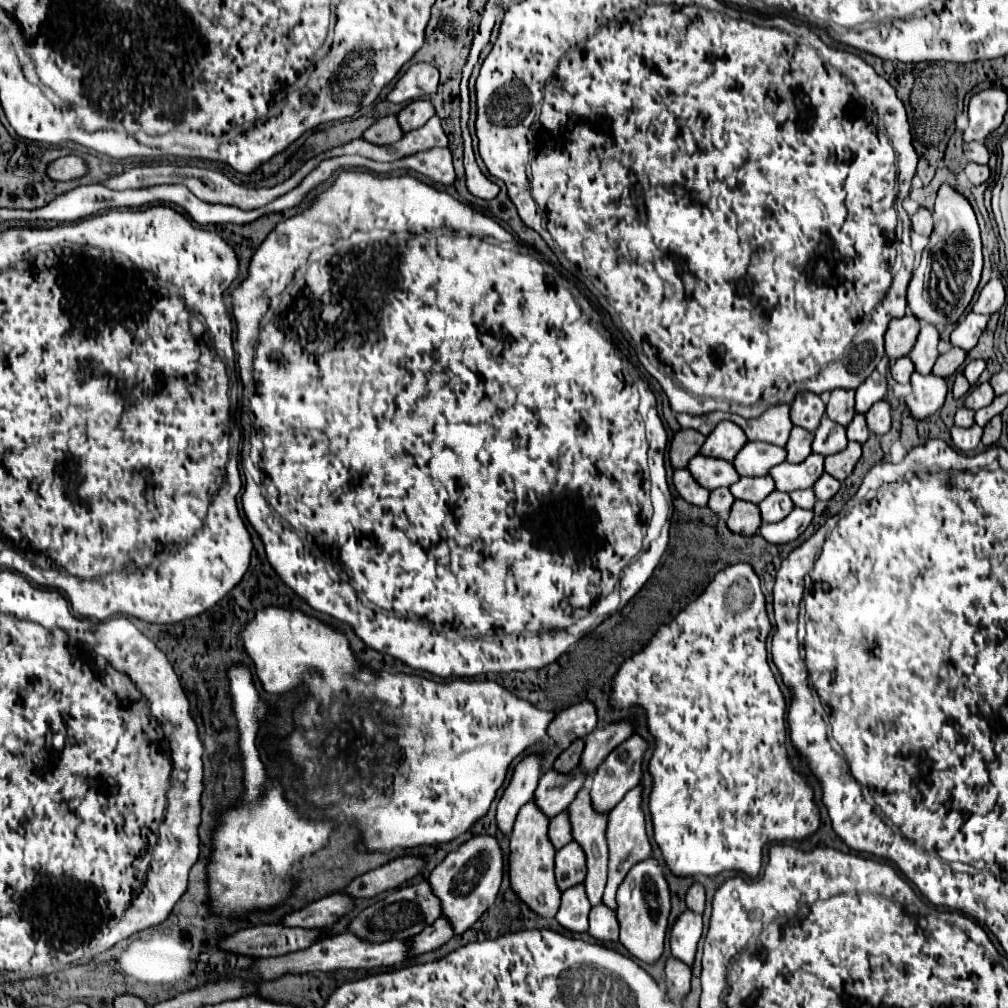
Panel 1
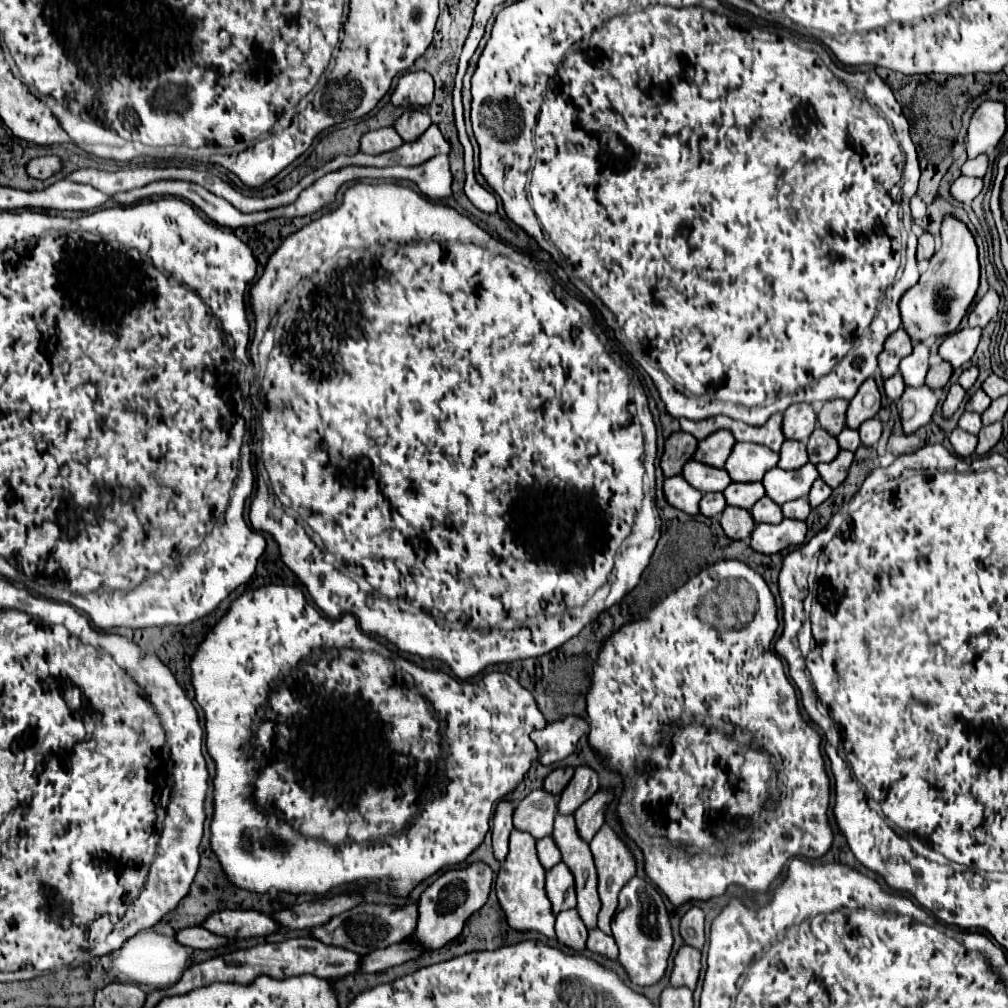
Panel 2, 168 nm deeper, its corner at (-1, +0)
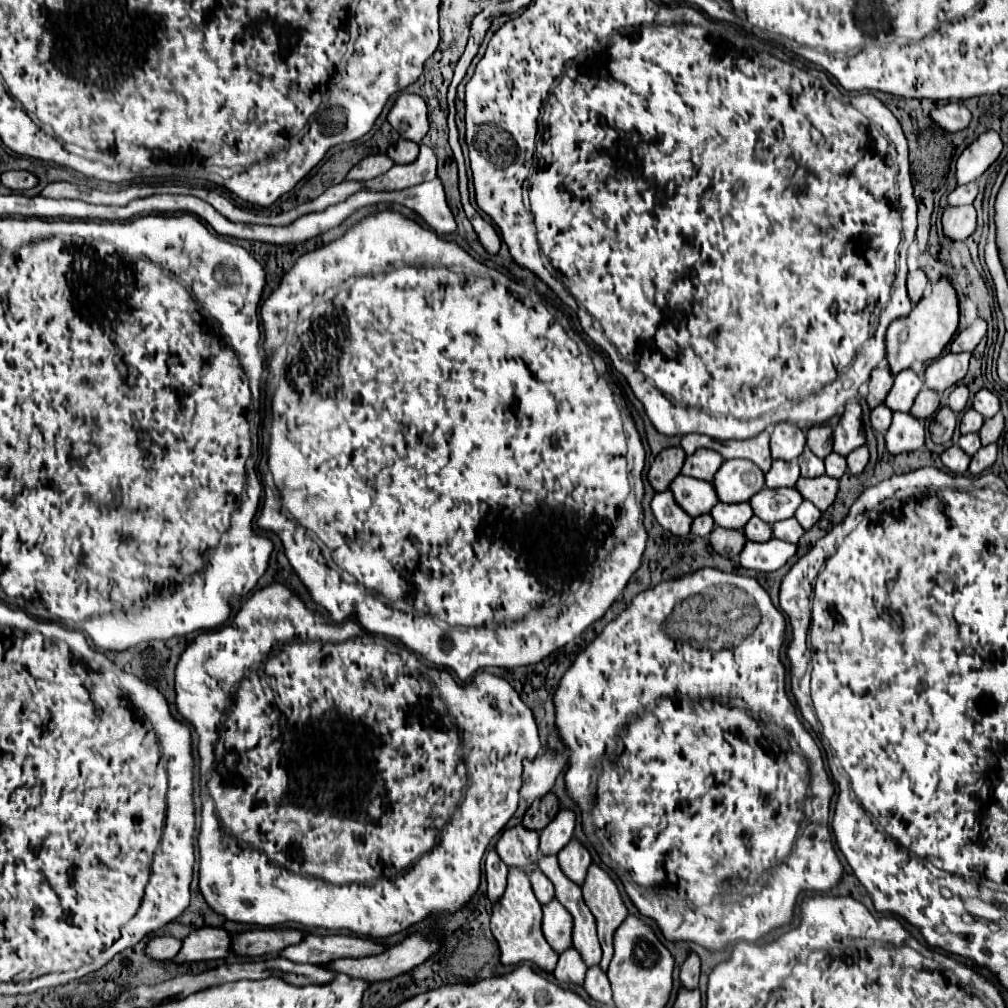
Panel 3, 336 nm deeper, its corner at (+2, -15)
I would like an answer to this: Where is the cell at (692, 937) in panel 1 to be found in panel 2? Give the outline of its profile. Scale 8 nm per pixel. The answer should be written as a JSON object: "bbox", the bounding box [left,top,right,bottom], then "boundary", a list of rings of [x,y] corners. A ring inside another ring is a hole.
{"bbox":[670,944,700,990],"boundary":[[[682,944],[674,956],[674,970],[670,974],[672,986],[688,986],[694,990],[700,974],[700,950],[688,944]]]}

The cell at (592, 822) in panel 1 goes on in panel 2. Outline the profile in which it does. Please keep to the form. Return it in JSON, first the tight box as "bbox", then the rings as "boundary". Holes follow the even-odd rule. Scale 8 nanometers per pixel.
{"bbox":[552,816,600,928],"boundary":[[[556,816],[552,836],[562,852],[562,860],[574,874],[578,914],[584,920],[586,928],[594,928],[596,916],[600,912],[600,898],[598,872],[594,868],[594,858],[590,856],[590,844],[578,836],[574,816]]]}

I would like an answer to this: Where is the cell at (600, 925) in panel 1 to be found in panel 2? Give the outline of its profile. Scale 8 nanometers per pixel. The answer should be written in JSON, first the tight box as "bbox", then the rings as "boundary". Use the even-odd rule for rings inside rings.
{"bbox":[586,928,618,958],"boundary":[[[592,928],[588,930],[588,942],[586,948],[596,952],[596,954],[604,954],[608,958],[616,958],[618,956],[618,946],[614,942],[612,936],[606,936],[600,928]]]}

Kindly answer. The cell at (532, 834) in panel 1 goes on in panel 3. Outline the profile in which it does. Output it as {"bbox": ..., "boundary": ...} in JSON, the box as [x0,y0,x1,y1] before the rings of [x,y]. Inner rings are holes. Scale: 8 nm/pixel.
{"bbox":[491,869,557,973],"boundary":[[[509,869],[509,883],[503,897],[493,905],[491,915],[491,933],[501,951],[503,965],[517,965],[517,963],[535,963],[539,969],[553,973],[557,965],[557,953],[549,947],[545,937],[541,935],[541,905],[531,891],[529,877],[521,869]]]}

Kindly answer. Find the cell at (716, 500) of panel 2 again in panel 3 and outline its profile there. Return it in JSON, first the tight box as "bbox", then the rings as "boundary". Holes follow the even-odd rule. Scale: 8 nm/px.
{"bbox":[691,515,713,537],"boundary":[[[699,515],[691,523],[691,533],[699,537],[707,537],[713,531],[713,517],[711,515]]]}

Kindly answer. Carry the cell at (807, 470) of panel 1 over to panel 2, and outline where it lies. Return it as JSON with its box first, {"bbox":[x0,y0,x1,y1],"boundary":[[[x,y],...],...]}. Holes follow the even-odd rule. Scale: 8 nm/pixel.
{"bbox":[762,462,818,504],"boundary":[[[808,462],[794,472],[776,466],[770,472],[766,472],[762,484],[766,488],[766,496],[770,496],[778,504],[784,504],[796,498],[806,498],[816,478],[818,478],[818,470],[814,464]]]}

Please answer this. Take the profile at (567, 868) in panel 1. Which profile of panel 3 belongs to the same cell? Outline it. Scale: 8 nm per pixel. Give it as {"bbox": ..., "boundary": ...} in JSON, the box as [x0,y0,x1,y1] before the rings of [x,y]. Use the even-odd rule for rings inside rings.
{"bbox":[543,899,571,955],"boundary":[[[555,899],[543,907],[543,937],[557,955],[571,947],[571,915]]]}

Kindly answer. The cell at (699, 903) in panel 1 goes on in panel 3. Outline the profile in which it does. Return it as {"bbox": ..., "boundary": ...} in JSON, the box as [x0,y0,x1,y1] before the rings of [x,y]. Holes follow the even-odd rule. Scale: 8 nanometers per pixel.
{"bbox":[681,953,699,989],"boundary":[[[695,953],[689,955],[681,967],[681,983],[685,989],[697,989],[699,987],[699,957]]]}

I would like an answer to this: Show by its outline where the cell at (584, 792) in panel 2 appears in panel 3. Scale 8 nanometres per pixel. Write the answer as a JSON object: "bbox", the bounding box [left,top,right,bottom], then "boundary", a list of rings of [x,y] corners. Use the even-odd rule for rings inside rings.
{"bbox":[539,811,575,855],"boundary":[[[559,811],[557,817],[539,833],[539,851],[543,855],[557,855],[573,837],[575,813]]]}

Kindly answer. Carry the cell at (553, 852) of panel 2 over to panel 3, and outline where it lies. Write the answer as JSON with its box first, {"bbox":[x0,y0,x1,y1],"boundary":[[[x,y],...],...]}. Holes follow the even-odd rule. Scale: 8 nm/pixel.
{"bbox":[529,869,553,905],"boundary":[[[535,869],[531,875],[529,875],[529,881],[531,881],[531,889],[533,889],[533,893],[535,893],[535,897],[537,897],[537,901],[541,903],[541,905],[545,905],[547,901],[551,901],[553,899],[553,887],[551,887],[551,881],[539,871],[539,869]]]}

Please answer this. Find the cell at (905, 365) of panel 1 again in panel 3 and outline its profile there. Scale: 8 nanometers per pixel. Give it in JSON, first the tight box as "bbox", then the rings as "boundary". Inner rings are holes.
{"bbox":[871,405,891,433],"boundary":[[[879,405],[879,407],[875,407],[873,411],[871,411],[871,427],[873,427],[873,431],[877,433],[877,431],[887,431],[887,427],[891,425],[891,411],[885,407],[885,405]]]}

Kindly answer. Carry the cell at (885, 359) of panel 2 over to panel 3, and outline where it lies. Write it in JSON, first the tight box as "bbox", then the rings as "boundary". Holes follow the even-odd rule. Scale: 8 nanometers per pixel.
{"bbox":[867,367,893,409],"boundary":[[[889,367],[885,369],[875,369],[869,377],[869,393],[867,393],[867,405],[871,409],[875,409],[877,405],[881,405],[889,393],[889,389],[893,387],[893,375],[889,371]]]}

